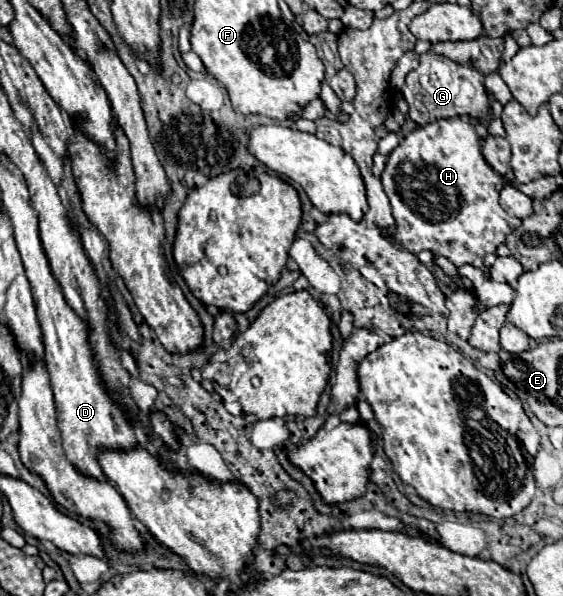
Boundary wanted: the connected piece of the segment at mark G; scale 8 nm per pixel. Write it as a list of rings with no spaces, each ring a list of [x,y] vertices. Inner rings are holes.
[[[421,54],[419,66],[411,70],[405,78],[405,86],[401,88],[405,102],[409,104],[409,118],[425,126],[429,122],[439,118],[453,118],[453,116],[469,116],[469,118],[485,118],[489,114],[489,96],[483,86],[483,74],[471,66],[457,64],[445,56],[439,54]],[[417,94],[419,94],[419,106],[417,108]]]

